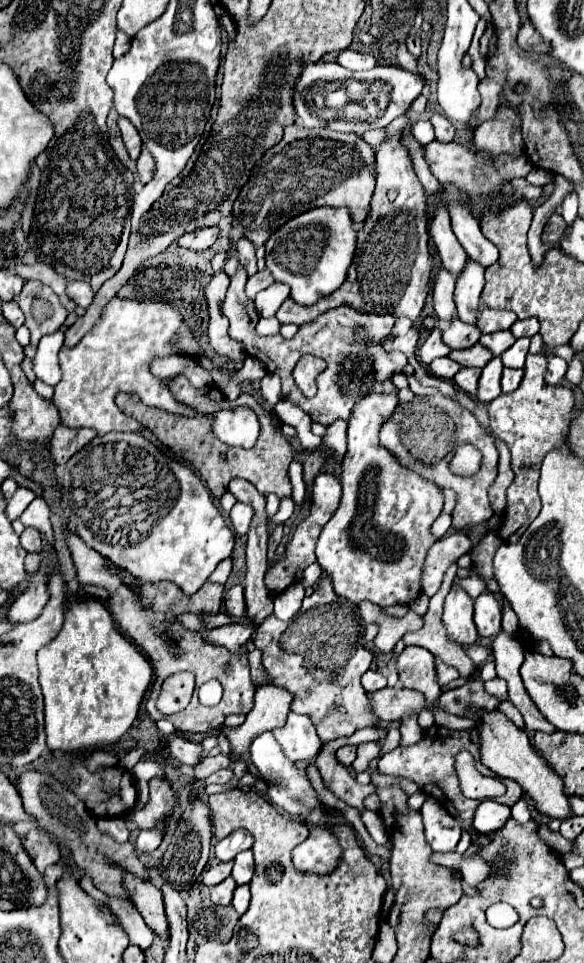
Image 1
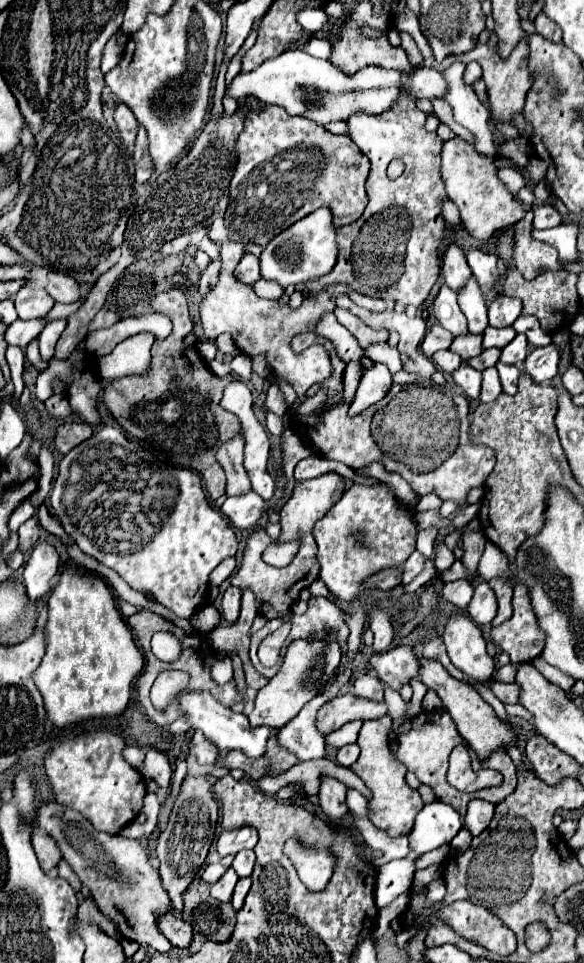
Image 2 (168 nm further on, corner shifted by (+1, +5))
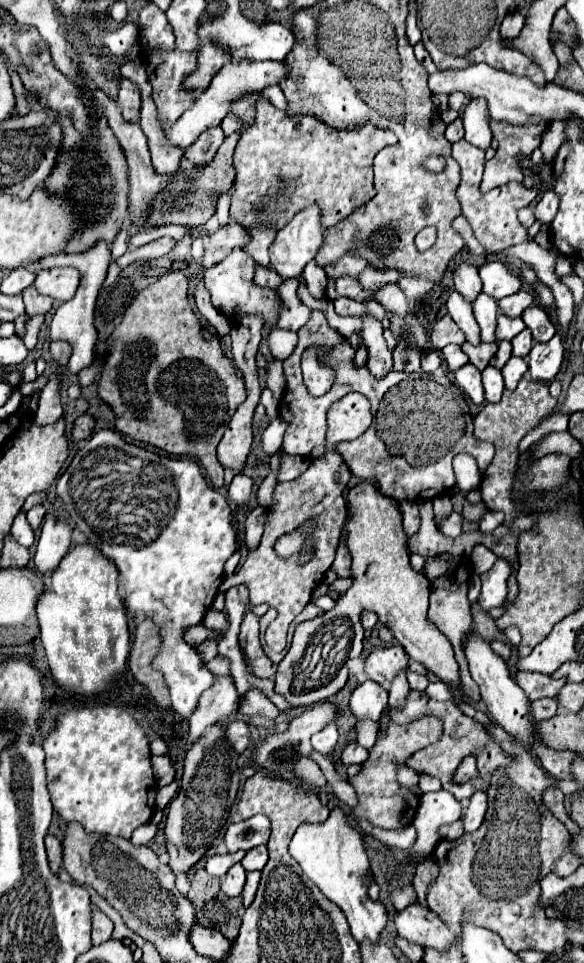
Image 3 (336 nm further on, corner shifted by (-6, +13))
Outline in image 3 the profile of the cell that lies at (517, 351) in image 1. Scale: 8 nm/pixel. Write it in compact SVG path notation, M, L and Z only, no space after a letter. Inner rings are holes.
M522 330L514 340L512 340L512 354L514 356L526 356L532 350L532 334L530 330Z

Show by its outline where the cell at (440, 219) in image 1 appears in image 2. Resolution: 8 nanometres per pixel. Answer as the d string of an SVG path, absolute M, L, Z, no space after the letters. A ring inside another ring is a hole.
M451 244L443 258L443 280L451 290L463 290L465 282L471 278L471 270L465 262L465 254L459 246Z

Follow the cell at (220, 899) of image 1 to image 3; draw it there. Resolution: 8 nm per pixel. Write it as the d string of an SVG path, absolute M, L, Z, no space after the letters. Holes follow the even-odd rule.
M234 864L232 870L228 870L228 874L220 878L222 892L228 896L240 896L244 880L246 880L246 870L242 868L242 864Z

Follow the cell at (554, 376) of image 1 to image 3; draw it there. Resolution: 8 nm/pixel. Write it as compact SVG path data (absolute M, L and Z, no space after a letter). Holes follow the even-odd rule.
M556 334L550 342L536 344L526 356L532 380L542 380L542 382L554 380L554 376L560 372L562 360L564 360L564 344L560 334Z

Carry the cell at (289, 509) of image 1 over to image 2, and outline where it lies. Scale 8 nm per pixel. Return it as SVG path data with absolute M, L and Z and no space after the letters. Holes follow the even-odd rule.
M253 490L239 496L229 496L221 506L221 512L231 520L233 526L245 530L257 524L265 510L265 500L257 496Z

